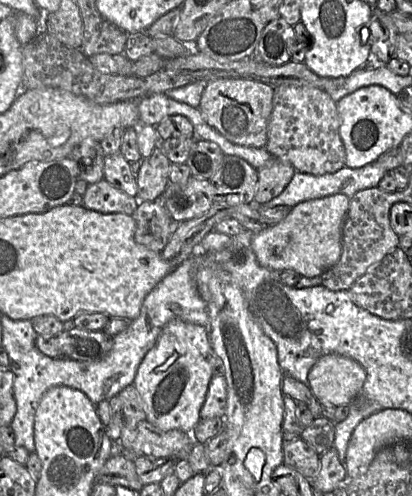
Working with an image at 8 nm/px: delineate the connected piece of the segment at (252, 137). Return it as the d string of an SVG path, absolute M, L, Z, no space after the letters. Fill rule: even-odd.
M218 78L207 82L198 109L206 122L230 142L260 148L268 140L273 94L273 86L253 78Z

